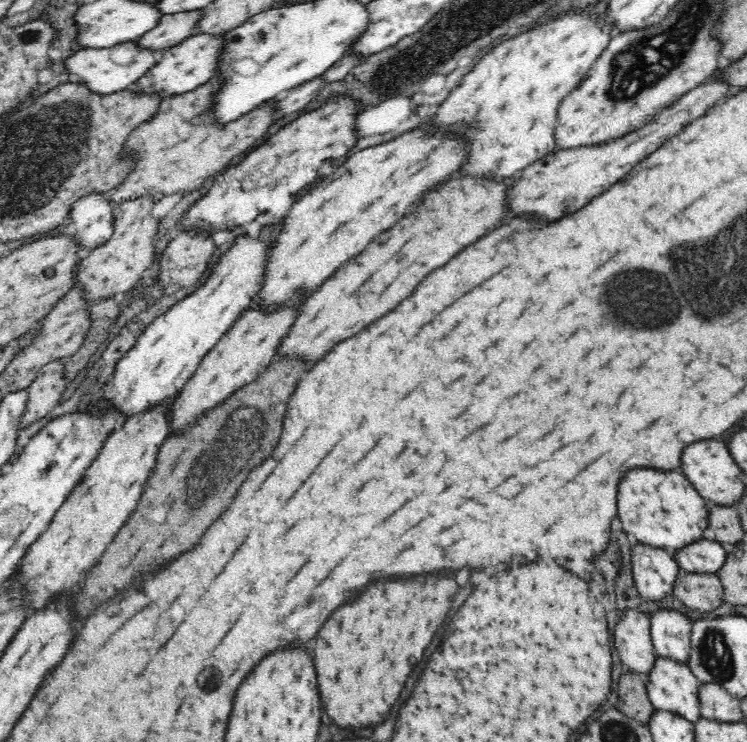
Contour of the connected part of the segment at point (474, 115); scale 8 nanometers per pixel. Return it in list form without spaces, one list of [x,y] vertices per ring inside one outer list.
[[[586,6],[584,10],[568,10],[558,14],[556,18],[540,24],[532,30],[526,30],[518,36],[501,41],[496,48],[487,52],[462,79],[461,85],[452,89],[446,100],[434,108],[433,124],[442,132],[450,132],[450,128],[458,129],[469,126],[464,139],[470,143],[469,157],[461,166],[458,174],[481,176],[481,178],[516,177],[527,165],[540,160],[548,153],[554,152],[555,124],[557,110],[565,96],[568,96],[580,84],[588,68],[592,68],[594,60],[604,52],[608,40],[617,26],[610,24],[613,20],[600,18],[594,12],[594,6]]]

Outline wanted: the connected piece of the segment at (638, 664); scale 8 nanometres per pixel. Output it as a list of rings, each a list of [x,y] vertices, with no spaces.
[[[626,610],[624,618],[614,626],[614,644],[622,664],[637,673],[648,673],[657,654],[650,638],[650,618],[647,613]]]

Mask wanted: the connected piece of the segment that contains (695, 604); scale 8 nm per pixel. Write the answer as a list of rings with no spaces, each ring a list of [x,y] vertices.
[[[679,570],[672,584],[672,591],[688,608],[710,612],[724,603],[724,589],[715,573]]]

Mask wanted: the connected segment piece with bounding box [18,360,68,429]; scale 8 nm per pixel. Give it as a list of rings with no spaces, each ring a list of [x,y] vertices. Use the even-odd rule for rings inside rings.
[[[64,361],[52,362],[38,372],[26,390],[24,413],[22,414],[19,429],[45,418],[60,402],[60,396],[66,388],[67,380],[64,379]]]

